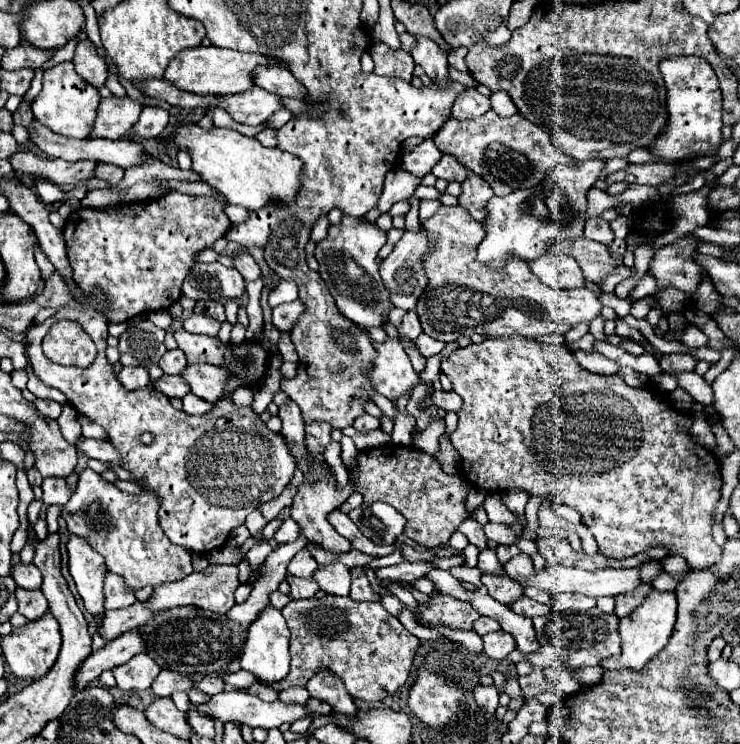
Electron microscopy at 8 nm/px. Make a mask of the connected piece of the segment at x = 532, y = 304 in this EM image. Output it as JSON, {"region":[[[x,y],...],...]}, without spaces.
{"region":[[[441,206],[433,218],[427,220],[427,230],[431,234],[431,254],[425,258],[423,266],[429,276],[429,286],[423,292],[423,298],[417,302],[417,314],[423,324],[425,334],[441,342],[453,342],[461,336],[475,334],[491,334],[495,336],[525,336],[525,338],[541,338],[545,334],[567,334],[579,322],[591,324],[601,312],[601,300],[589,290],[555,290],[539,282],[539,278],[529,270],[527,262],[511,260],[507,264],[507,274],[495,274],[495,270],[487,270],[487,266],[479,266],[475,260],[475,248],[485,238],[485,230],[481,222],[471,218],[467,210],[461,206]]]}

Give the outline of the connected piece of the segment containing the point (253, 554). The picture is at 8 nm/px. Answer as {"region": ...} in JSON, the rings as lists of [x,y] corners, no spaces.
{"region":[[[259,542],[259,544],[255,544],[249,552],[247,552],[247,560],[249,560],[249,564],[251,564],[251,578],[249,578],[249,582],[253,582],[255,580],[255,566],[259,564],[259,562],[265,562],[265,558],[271,554],[271,546],[269,546],[269,542]]]}

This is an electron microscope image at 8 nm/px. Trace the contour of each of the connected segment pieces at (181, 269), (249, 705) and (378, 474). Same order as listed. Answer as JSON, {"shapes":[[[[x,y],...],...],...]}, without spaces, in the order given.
{"shapes":[[[[169,192],[151,202],[129,202],[117,208],[79,208],[71,212],[63,228],[67,256],[73,268],[73,278],[87,298],[93,296],[95,288],[105,294],[107,304],[103,304],[103,316],[109,322],[125,322],[137,314],[151,310],[167,310],[181,298],[181,284],[187,270],[195,264],[201,250],[213,248],[213,244],[227,234],[231,228],[229,218],[223,212],[225,198],[211,196],[185,196],[181,192]]],[[[223,690],[215,696],[211,696],[205,704],[191,704],[199,714],[205,714],[209,718],[213,718],[219,724],[227,724],[227,722],[239,722],[239,724],[249,724],[251,728],[279,728],[283,722],[295,722],[299,718],[309,718],[307,714],[307,706],[299,706],[299,704],[283,704],[281,700],[275,702],[263,702],[257,696],[251,694],[241,694],[241,692],[231,692],[231,690]]],[[[385,444],[359,452],[357,458],[357,490],[363,494],[365,502],[387,502],[407,520],[405,536],[433,548],[437,544],[447,544],[449,536],[467,518],[464,501],[472,484],[461,476],[449,476],[441,470],[439,462],[415,448],[403,448],[395,444]]]]}

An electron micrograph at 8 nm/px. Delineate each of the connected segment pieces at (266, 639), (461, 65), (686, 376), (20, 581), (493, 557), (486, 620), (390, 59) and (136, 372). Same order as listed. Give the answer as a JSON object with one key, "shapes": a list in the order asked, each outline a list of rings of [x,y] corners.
{"shapes":[[[[265,606],[265,610],[259,614],[257,620],[249,626],[249,636],[245,640],[245,648],[241,654],[241,668],[249,670],[257,676],[257,680],[263,682],[279,682],[289,672],[289,630],[285,624],[283,614],[275,606]]],[[[461,47],[454,48],[453,50],[455,51],[451,52],[451,54],[448,55],[449,65],[451,65],[459,71],[467,71],[467,66],[465,64],[464,58],[468,52],[468,49]]],[[[677,372],[677,380],[679,386],[693,396],[695,402],[699,402],[701,406],[713,406],[713,388],[703,380],[703,376],[695,372]]],[[[17,564],[13,568],[13,580],[17,582],[17,586],[25,588],[25,590],[39,590],[41,588],[41,572],[35,568],[35,564]]],[[[485,548],[485,550],[479,550],[479,560],[477,560],[477,568],[483,572],[483,574],[495,574],[495,576],[507,576],[507,572],[503,570],[503,564],[499,562],[497,554],[493,548]]],[[[481,616],[477,622],[473,622],[473,630],[479,634],[479,636],[483,636],[483,634],[487,634],[487,632],[495,632],[495,630],[499,630],[501,626],[493,620],[493,618],[489,618],[489,616]]],[[[377,42],[369,48],[369,54],[375,56],[375,74],[379,76],[397,76],[407,82],[413,78],[413,58],[403,50],[391,50],[387,44]]],[[[123,368],[119,374],[117,374],[121,386],[125,390],[137,390],[137,388],[147,388],[151,378],[149,378],[149,372],[145,368]]]]}

